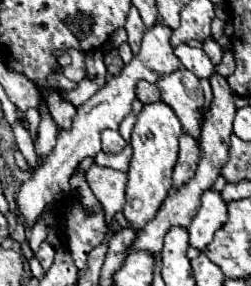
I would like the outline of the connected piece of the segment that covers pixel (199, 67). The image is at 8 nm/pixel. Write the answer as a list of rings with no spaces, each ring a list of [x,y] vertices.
[[[179,45],[179,47],[175,47],[175,55],[181,61],[181,65],[185,69],[189,69],[191,73],[195,73],[199,79],[211,77],[215,73],[213,63],[209,61],[209,57],[203,49],[189,47],[189,45]]]

